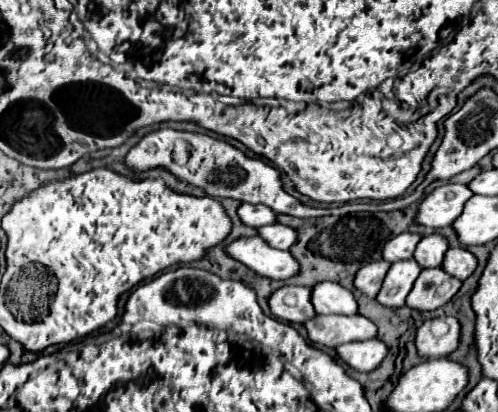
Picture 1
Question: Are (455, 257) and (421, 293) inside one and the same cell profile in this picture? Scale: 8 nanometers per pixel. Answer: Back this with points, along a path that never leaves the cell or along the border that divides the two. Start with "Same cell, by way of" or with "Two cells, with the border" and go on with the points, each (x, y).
Two cells, with the border (442, 267), (448, 274), (451, 274), (452, 276), (454, 276), (454, 278), (459, 278), (462, 281)

